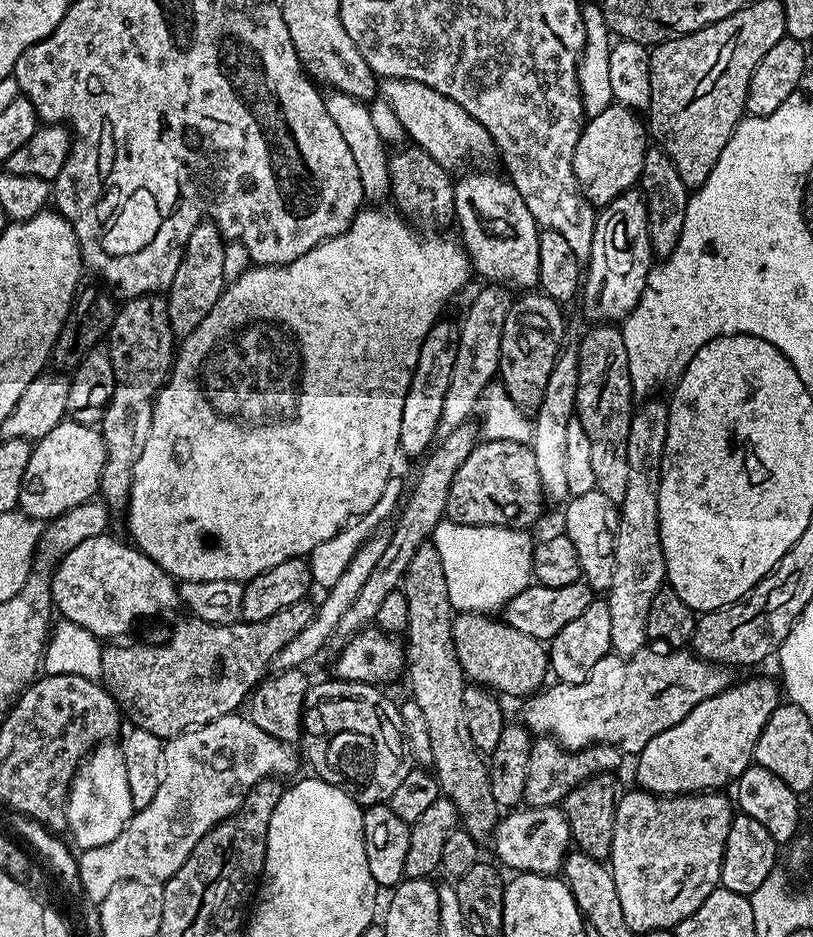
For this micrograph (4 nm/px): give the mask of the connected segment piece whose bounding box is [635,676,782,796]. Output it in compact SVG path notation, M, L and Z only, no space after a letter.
M764 676L744 680L741 684L740 681L733 683L724 692L698 702L698 706L694 706L694 710L690 710L690 714L686 714L686 718L682 718L678 726L670 726L670 730L662 730L662 734L650 738L648 745L635 757L636 780L640 783L637 785L655 796L686 796L727 789L727 784L729 787L753 763L752 755L758 742L758 734L762 734L770 714L774 714L781 702L781 685Z

